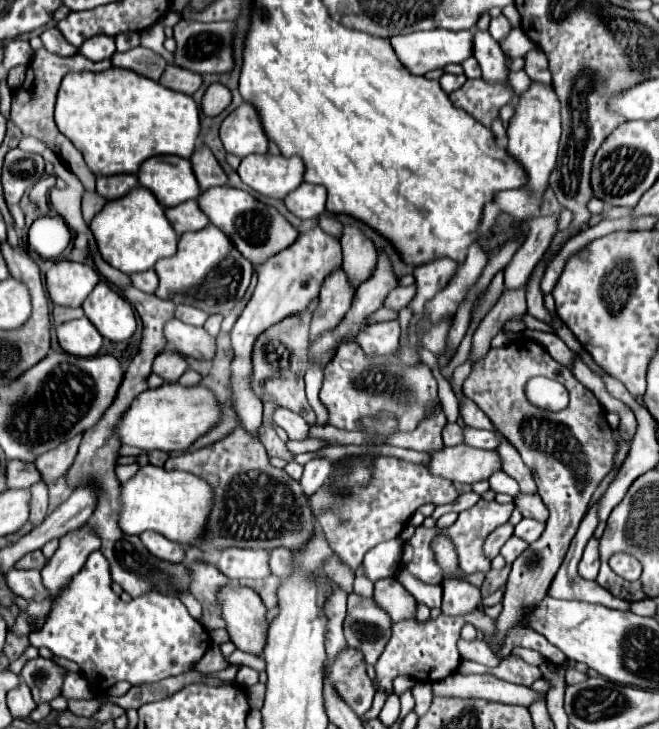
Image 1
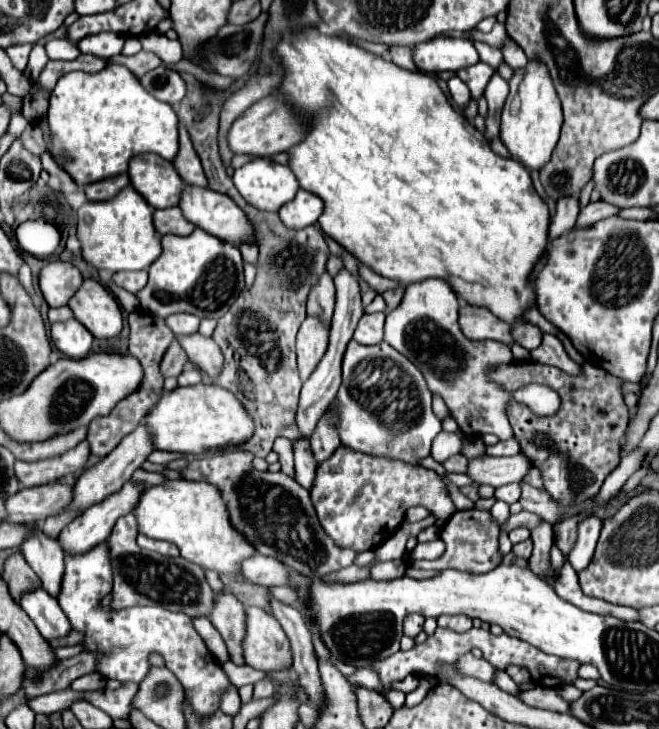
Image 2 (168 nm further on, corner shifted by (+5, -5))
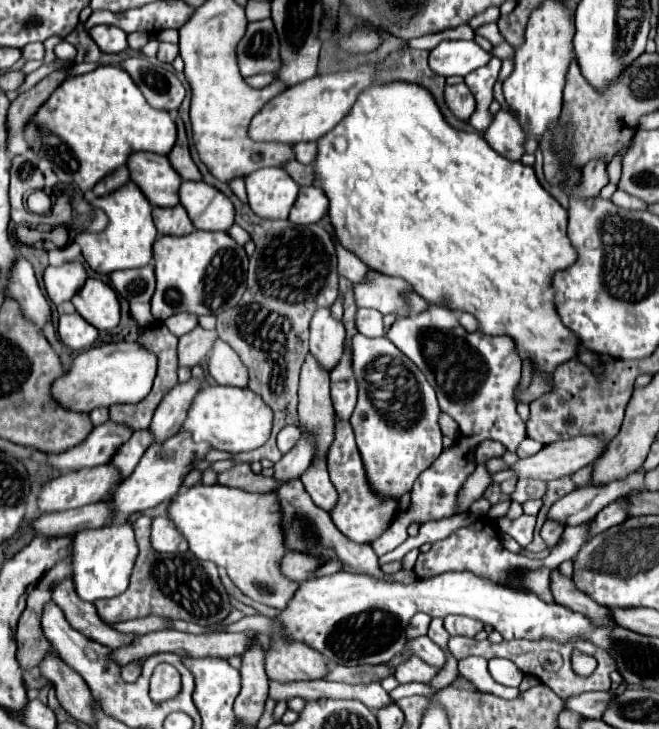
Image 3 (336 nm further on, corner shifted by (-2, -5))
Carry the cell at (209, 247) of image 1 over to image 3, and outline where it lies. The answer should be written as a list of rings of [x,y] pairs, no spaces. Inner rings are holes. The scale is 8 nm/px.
[[[193,231],[193,235],[173,237],[161,235],[155,241],[155,275],[157,275],[157,289],[151,299],[151,313],[155,319],[165,321],[175,313],[195,313],[195,315],[213,315],[217,307],[223,307],[229,299],[241,299],[243,291],[247,289],[247,253],[239,247],[227,233],[221,231]]]

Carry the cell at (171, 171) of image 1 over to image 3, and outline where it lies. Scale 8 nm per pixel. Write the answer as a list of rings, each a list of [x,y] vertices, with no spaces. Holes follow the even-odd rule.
[[[133,153],[127,161],[131,179],[139,185],[143,195],[157,207],[179,205],[179,173],[171,167],[165,155]]]

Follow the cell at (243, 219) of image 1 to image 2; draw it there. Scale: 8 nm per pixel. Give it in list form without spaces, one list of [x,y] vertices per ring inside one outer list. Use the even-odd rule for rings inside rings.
[[[184,185],[178,207],[184,211],[184,217],[192,225],[208,231],[210,235],[220,237],[222,241],[228,241],[232,245],[240,245],[244,241],[248,241],[248,243],[254,241],[254,231],[252,231],[252,225],[248,223],[248,217],[244,215],[244,211],[228,195],[216,193],[216,191],[208,189],[208,187],[188,187],[188,185]]]

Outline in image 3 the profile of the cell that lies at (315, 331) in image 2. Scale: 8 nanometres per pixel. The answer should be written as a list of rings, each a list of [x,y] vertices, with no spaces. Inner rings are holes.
[[[309,353],[301,367],[299,381],[299,421],[319,427],[319,451],[325,455],[331,441],[335,419],[331,415],[331,397],[329,397],[329,371]]]

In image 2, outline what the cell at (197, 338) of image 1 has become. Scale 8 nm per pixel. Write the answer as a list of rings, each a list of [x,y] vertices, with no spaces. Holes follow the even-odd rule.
[[[192,333],[192,335],[180,335],[176,337],[180,341],[180,345],[184,347],[188,359],[200,369],[204,371],[208,377],[216,379],[222,371],[224,365],[224,355],[220,351],[220,347],[214,343],[214,339],[210,337],[202,337],[200,333]]]

